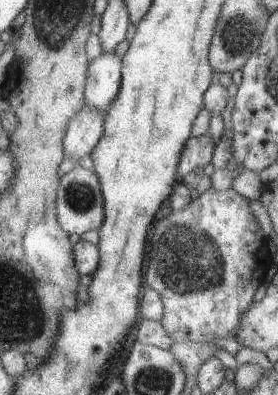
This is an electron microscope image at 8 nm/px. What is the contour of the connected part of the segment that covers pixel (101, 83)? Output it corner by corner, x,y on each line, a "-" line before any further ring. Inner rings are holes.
102,52
88,63
83,91
85,106
105,113
119,90
121,65
122,58
117,58
115,52

